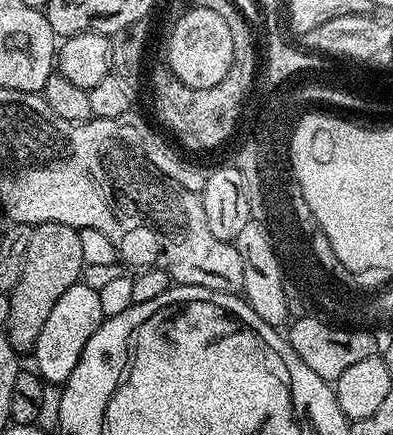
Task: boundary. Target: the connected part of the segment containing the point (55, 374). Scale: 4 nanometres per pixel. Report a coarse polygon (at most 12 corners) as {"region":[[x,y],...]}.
{"region":[[82,282],[57,298],[33,349],[34,371],[62,386],[104,319]]}

